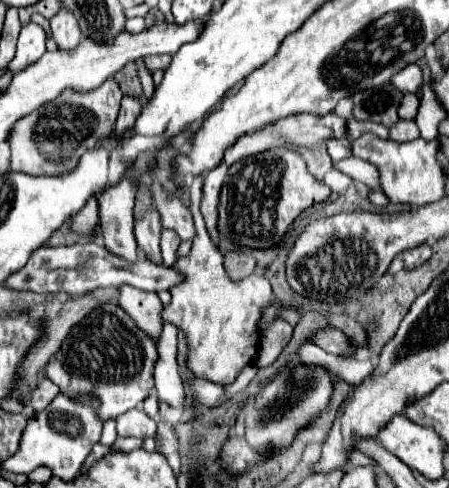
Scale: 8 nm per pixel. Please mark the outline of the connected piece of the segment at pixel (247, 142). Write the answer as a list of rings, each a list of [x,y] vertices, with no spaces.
[[[298,114],[298,116],[290,116],[290,118],[282,118],[274,124],[268,124],[266,128],[258,130],[258,132],[252,132],[252,134],[246,134],[242,136],[242,140],[238,140],[238,144],[234,144],[234,148],[230,148],[230,152],[226,152],[224,156],[224,162],[226,166],[232,166],[234,162],[246,158],[246,156],[254,156],[258,152],[264,152],[264,150],[270,150],[270,148],[278,148],[278,146],[312,146],[316,142],[324,142],[328,138],[334,138],[334,136],[346,136],[346,120],[336,116],[336,114],[326,114],[326,116],[314,116],[314,114]]]

